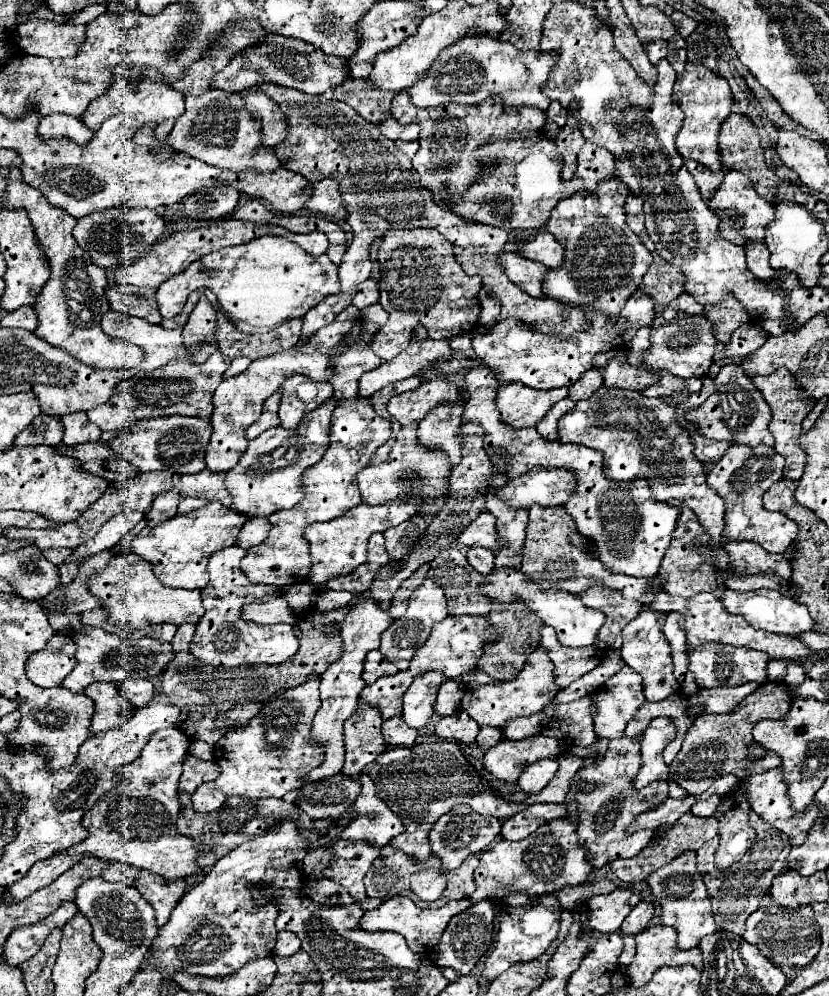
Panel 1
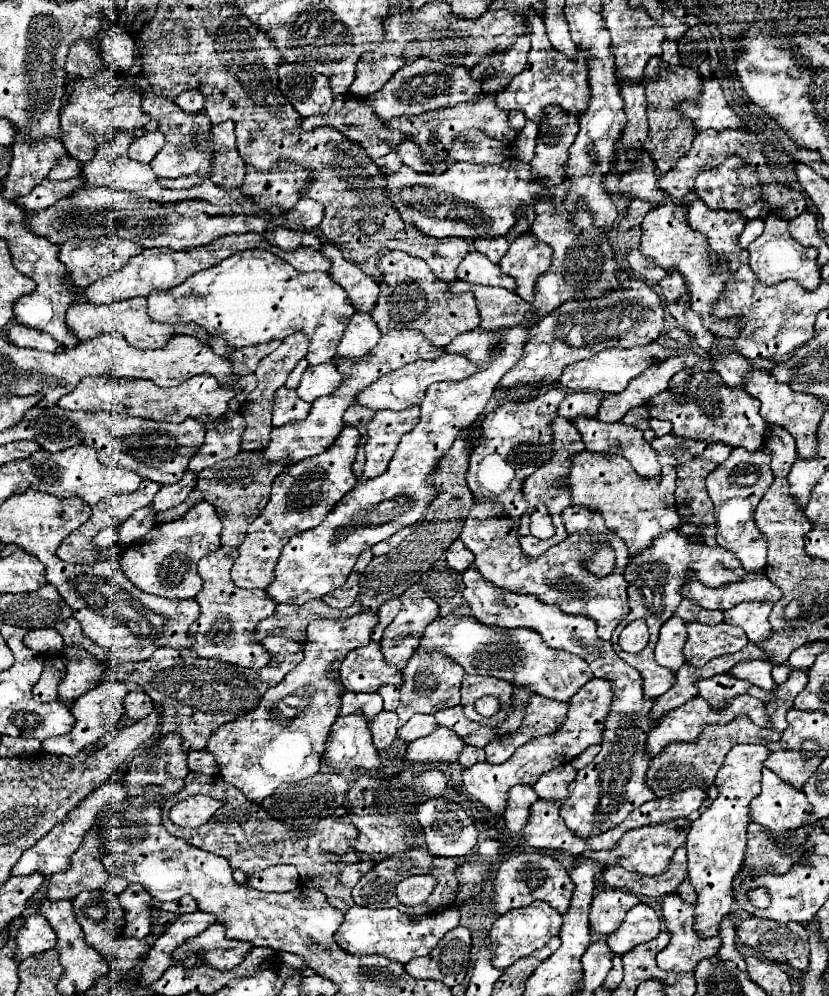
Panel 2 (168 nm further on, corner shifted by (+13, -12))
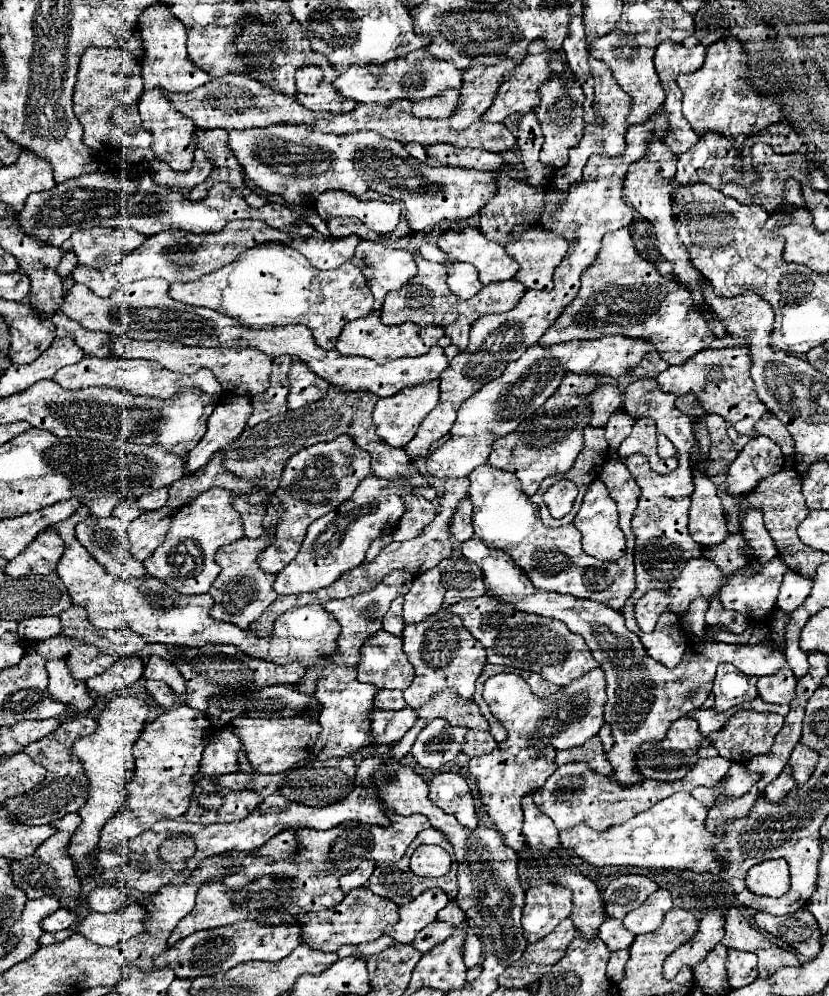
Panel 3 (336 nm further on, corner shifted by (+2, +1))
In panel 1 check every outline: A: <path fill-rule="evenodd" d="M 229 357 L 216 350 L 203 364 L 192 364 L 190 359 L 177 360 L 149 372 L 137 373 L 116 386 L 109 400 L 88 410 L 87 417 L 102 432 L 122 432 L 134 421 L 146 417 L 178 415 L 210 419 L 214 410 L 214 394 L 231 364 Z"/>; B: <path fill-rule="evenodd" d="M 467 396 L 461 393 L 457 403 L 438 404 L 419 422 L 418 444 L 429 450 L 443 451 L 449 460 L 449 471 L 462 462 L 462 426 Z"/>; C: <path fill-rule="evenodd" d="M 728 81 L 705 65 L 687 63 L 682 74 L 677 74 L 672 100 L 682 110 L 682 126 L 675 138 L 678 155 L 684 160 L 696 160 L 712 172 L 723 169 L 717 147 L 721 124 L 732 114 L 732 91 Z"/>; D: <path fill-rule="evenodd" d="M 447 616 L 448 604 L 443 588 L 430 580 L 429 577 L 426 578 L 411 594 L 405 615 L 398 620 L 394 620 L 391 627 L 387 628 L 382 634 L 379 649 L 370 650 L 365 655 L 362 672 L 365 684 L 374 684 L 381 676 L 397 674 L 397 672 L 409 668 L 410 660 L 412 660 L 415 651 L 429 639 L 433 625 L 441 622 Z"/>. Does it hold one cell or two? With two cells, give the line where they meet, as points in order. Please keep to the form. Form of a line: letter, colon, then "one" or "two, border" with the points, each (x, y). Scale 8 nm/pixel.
A: one
B: one
C: one
D: two, border (378, 650), (389, 660), (400, 670)

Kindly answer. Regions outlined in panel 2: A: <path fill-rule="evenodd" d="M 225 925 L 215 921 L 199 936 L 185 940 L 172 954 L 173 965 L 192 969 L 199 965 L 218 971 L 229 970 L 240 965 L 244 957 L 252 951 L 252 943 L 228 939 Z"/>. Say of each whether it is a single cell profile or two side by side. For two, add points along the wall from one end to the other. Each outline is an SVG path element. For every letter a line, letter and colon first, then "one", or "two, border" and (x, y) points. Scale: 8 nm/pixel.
A: one

